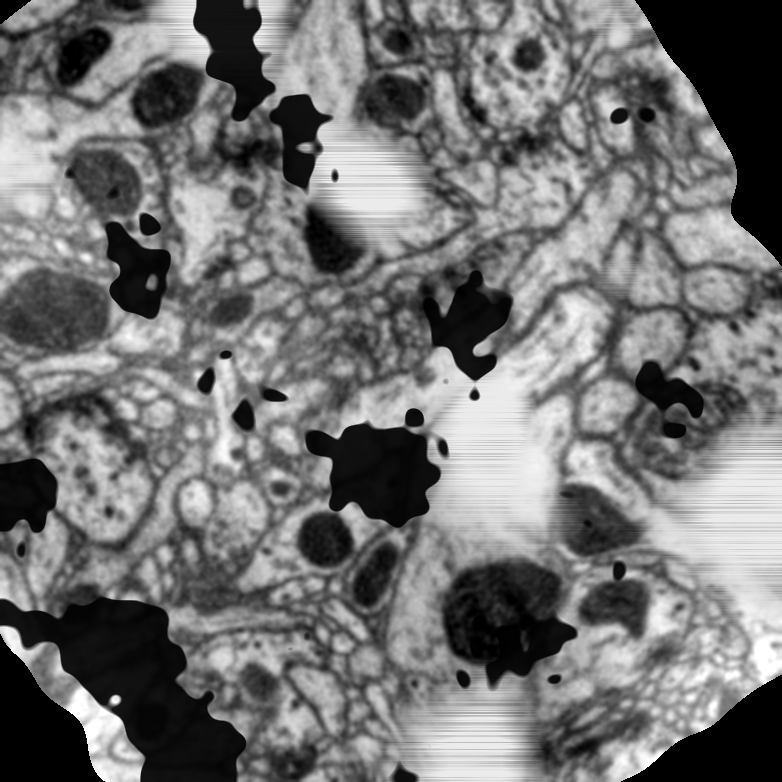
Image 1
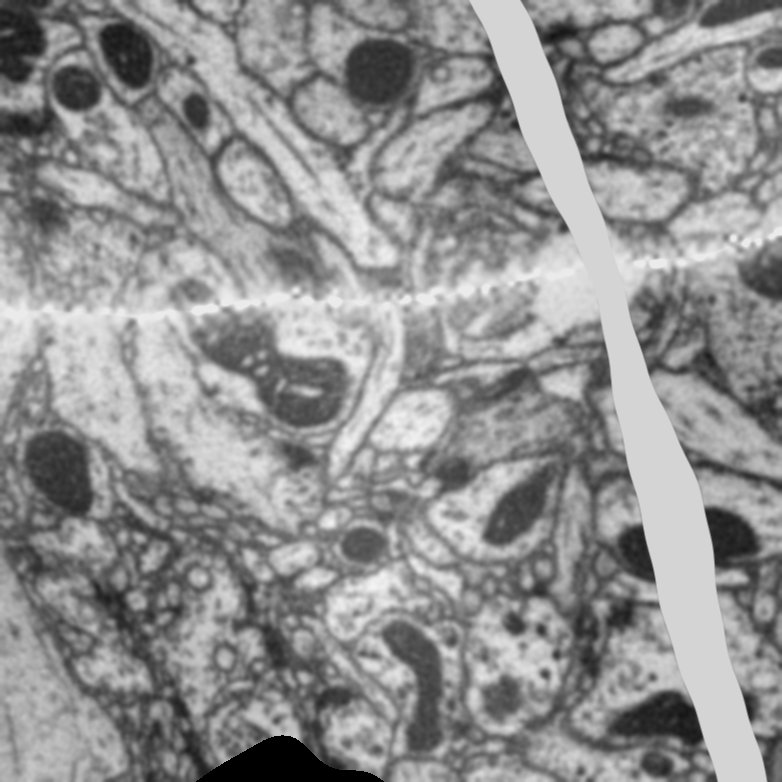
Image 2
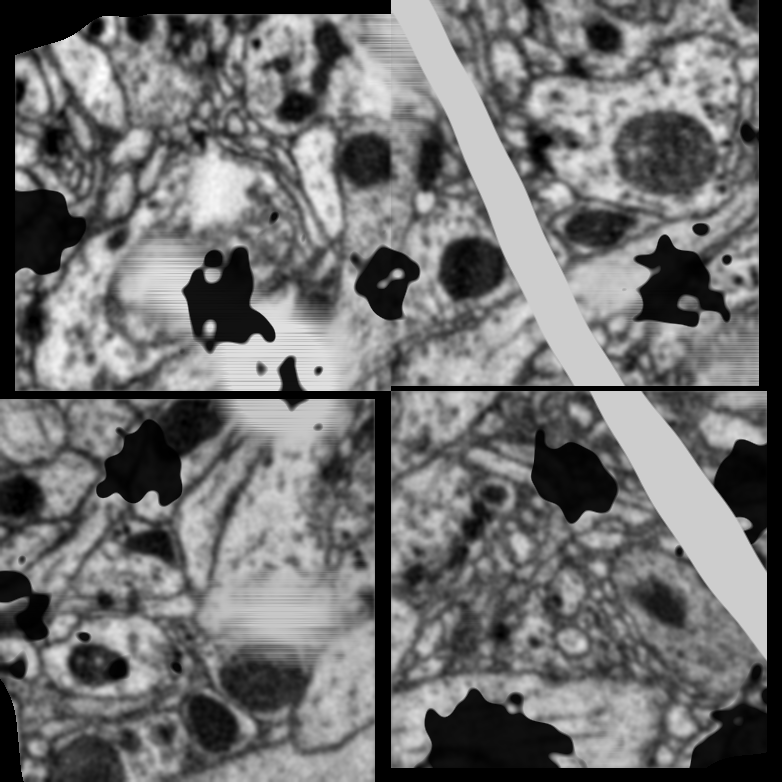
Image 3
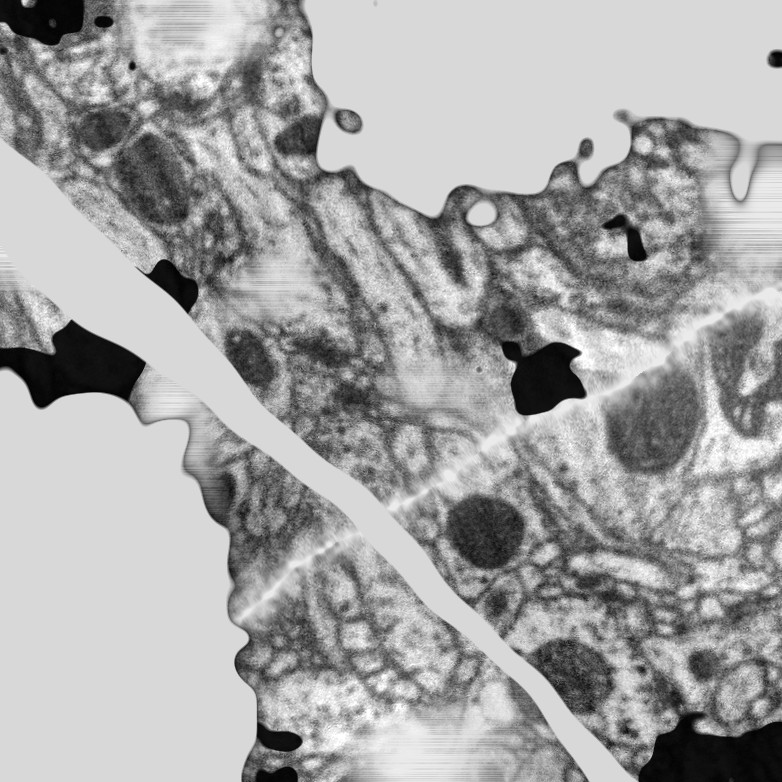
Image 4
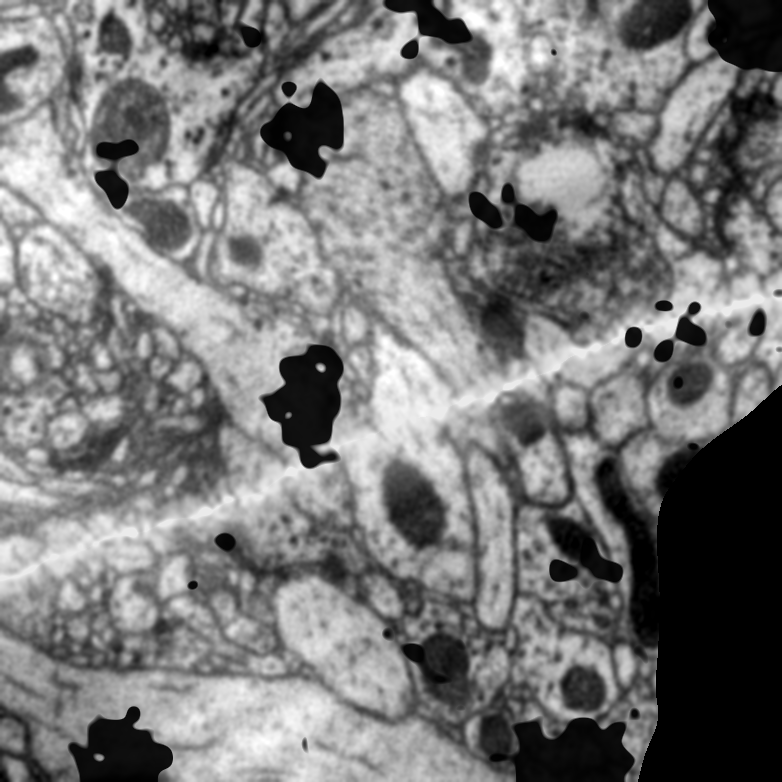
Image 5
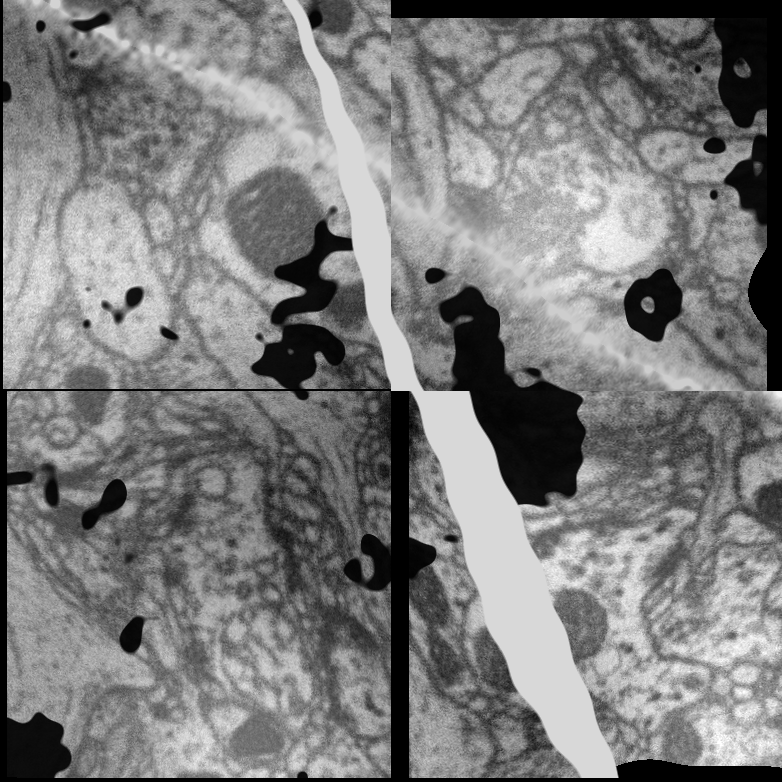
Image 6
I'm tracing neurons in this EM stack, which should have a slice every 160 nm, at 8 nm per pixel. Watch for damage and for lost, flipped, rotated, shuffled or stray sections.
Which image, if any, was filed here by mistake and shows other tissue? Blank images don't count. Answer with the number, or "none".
none

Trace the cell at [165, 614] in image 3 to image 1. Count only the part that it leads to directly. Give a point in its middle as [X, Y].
[477, 180]

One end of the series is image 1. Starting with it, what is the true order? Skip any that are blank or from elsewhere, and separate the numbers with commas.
1, 4, 3, 5, 6, 2

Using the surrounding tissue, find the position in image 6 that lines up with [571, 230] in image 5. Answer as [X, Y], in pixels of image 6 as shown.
[588, 199]

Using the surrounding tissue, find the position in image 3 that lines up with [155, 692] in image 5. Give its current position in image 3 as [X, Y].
[557, 679]

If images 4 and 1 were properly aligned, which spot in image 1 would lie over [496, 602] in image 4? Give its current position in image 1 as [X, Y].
[275, 589]

